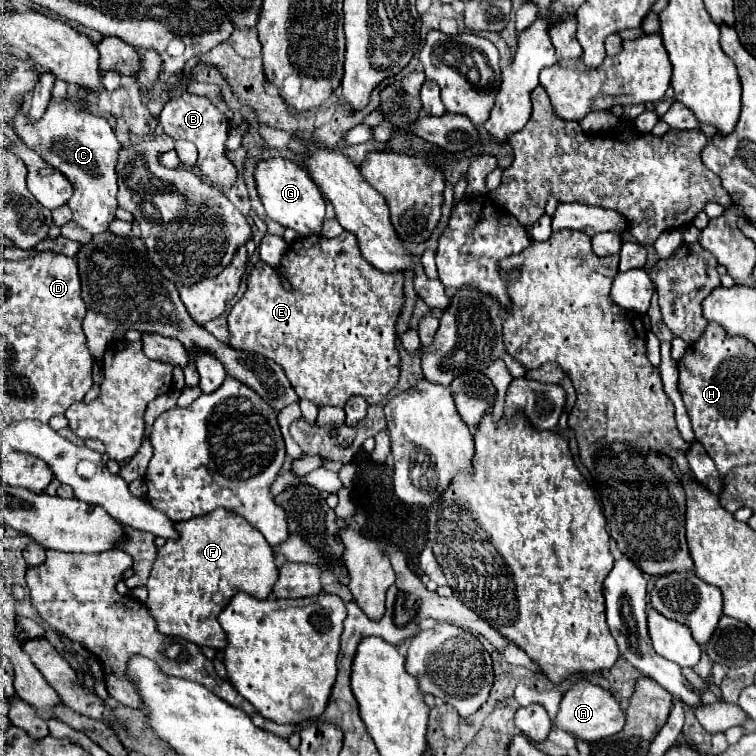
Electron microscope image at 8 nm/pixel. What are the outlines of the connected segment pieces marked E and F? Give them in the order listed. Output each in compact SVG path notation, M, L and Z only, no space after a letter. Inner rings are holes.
M344 230L340 236L336 238L324 238L320 234L314 236L306 236L306 238L298 238L290 244L288 252L284 254L280 266L270 266L262 260L258 260L250 274L248 274L248 288L244 292L244 296L240 298L240 302L234 304L234 308L228 314L228 332L230 332L230 340L228 344L236 350L246 350L246 352L256 352L262 354L264 358L270 358L274 362L278 362L286 374L286 378L290 380L292 388L296 390L300 400L310 400L316 406L344 406L348 402L348 398L352 396L362 396L368 404L380 404L388 392L396 386L398 376L400 376L400 354L396 348L396 324L404 306L404 272L382 272L378 268L374 268L368 260L364 260L364 256L360 254L360 246L358 246L358 238ZM288 280L292 284L292 288L296 290L284 290L282 282Z
M216 508L210 514L196 516L190 520L176 522L176 532L180 538L166 540L166 544L158 550L158 556L154 560L150 578L148 578L148 600L146 606L150 614L158 622L158 630L166 636L178 636L188 642L194 642L198 646L212 646L212 648L224 648L224 630L220 630L220 624L216 622L216 614L228 604L228 598L236 592L248 592L254 598L268 598L272 592L272 586L278 578L278 570L274 566L274 552L264 540L264 536L252 528L252 524L232 514L232 510Z

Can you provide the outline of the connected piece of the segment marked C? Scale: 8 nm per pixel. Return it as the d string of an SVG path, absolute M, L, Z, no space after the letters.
M64 100L60 104L48 104L44 116L34 124L26 120L26 110L22 110L12 120L12 126L18 132L18 136L26 142L26 146L36 150L50 166L58 168L72 182L74 186L74 196L70 200L72 222L92 236L102 234L110 226L110 222L116 220L114 212L118 208L116 164L122 146L112 126L104 118L82 112L70 100Z

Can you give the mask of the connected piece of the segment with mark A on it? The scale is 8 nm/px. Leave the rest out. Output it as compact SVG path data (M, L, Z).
M576 680L572 684L572 688L562 696L562 702L560 702L554 726L558 730L564 730L564 732L572 734L576 740L598 742L602 738L612 736L612 734L622 730L622 726L624 726L624 712L620 708L620 704L616 702L616 698L608 690L596 686L596 684L588 682L588 680Z

